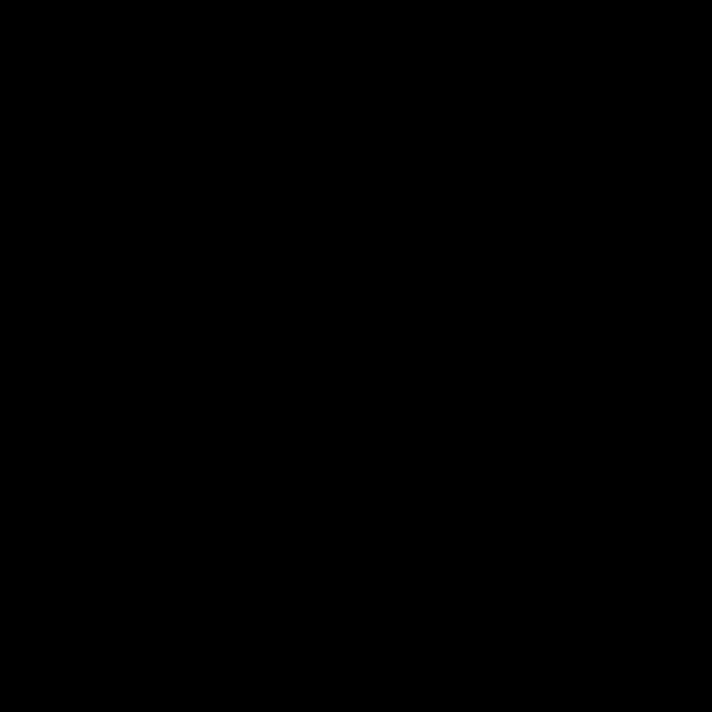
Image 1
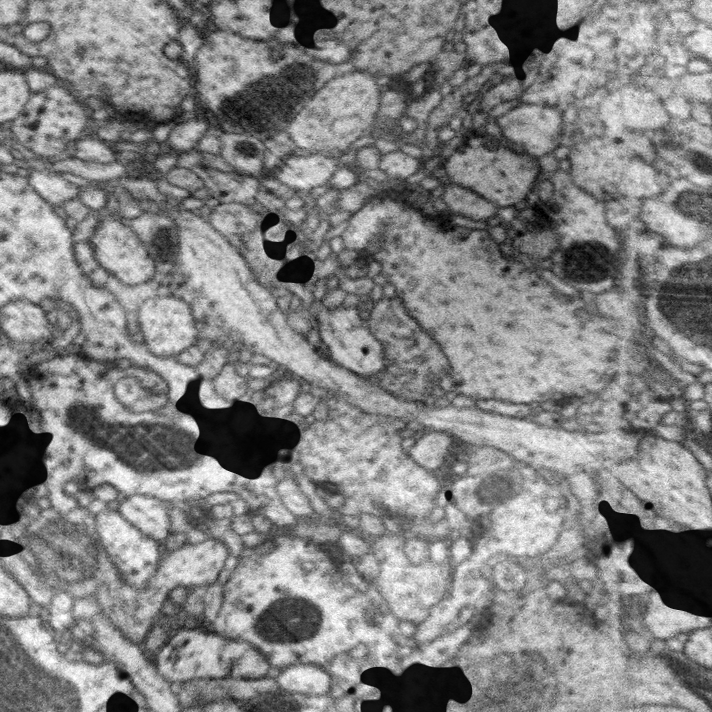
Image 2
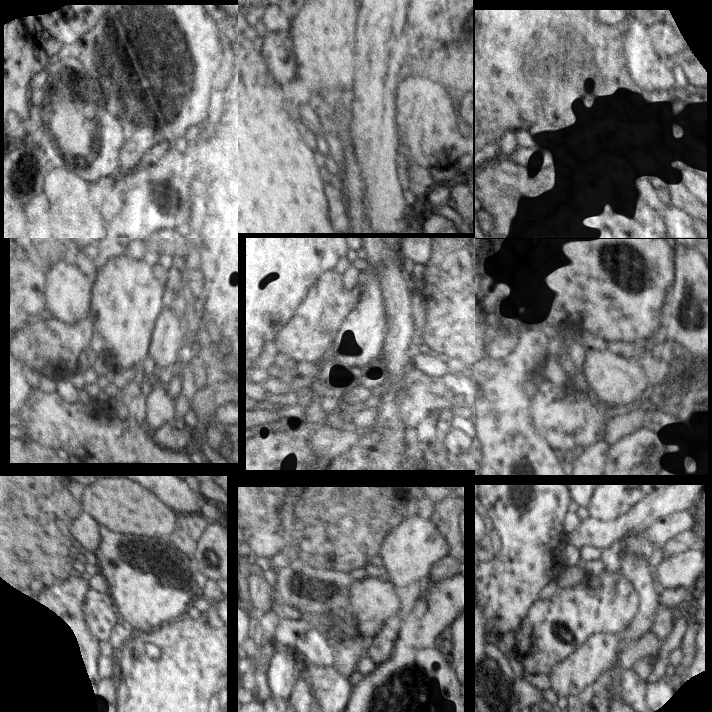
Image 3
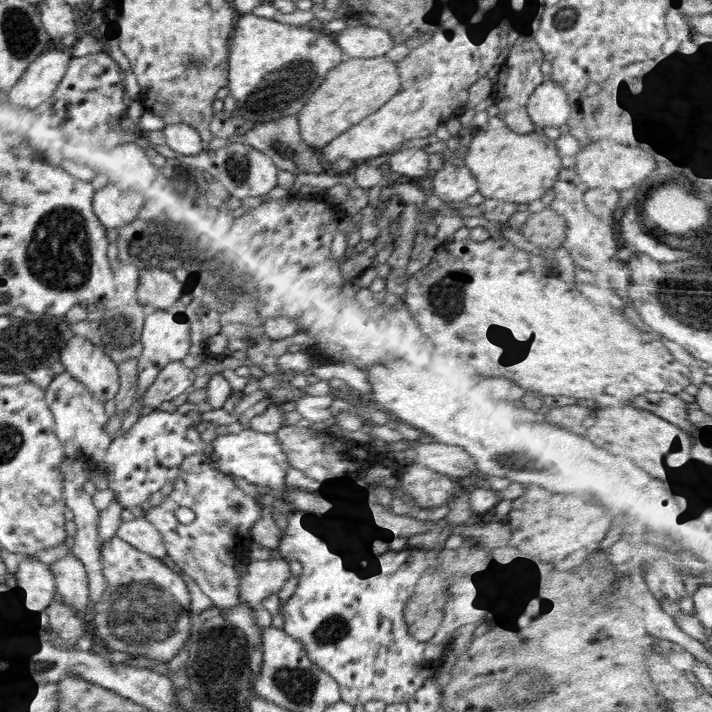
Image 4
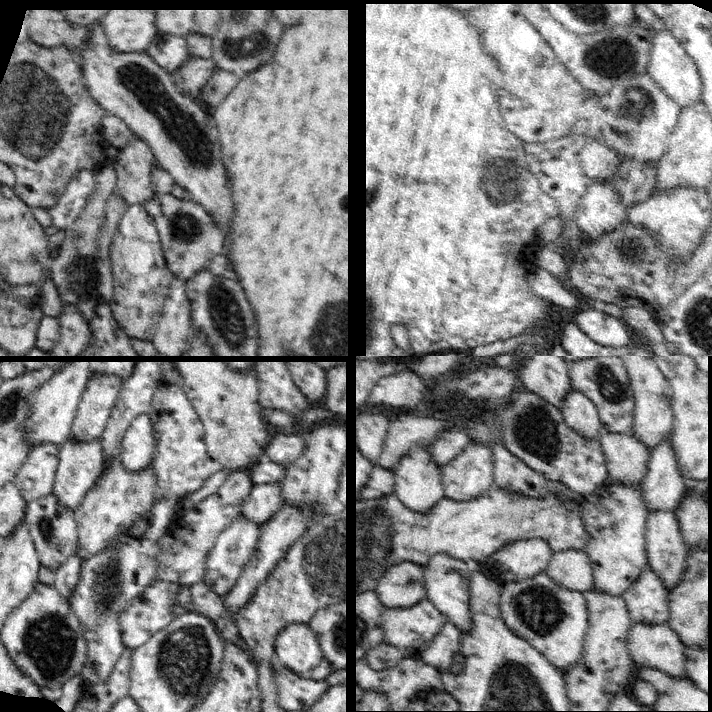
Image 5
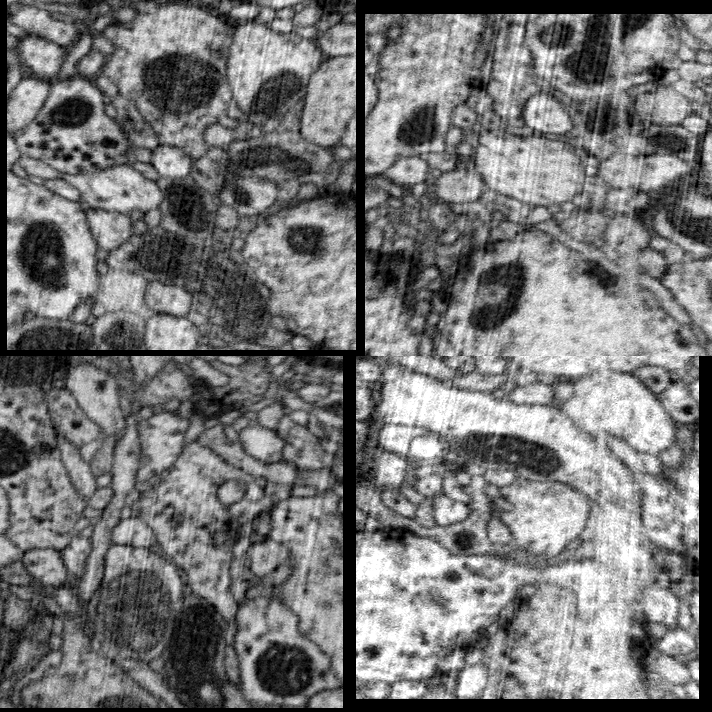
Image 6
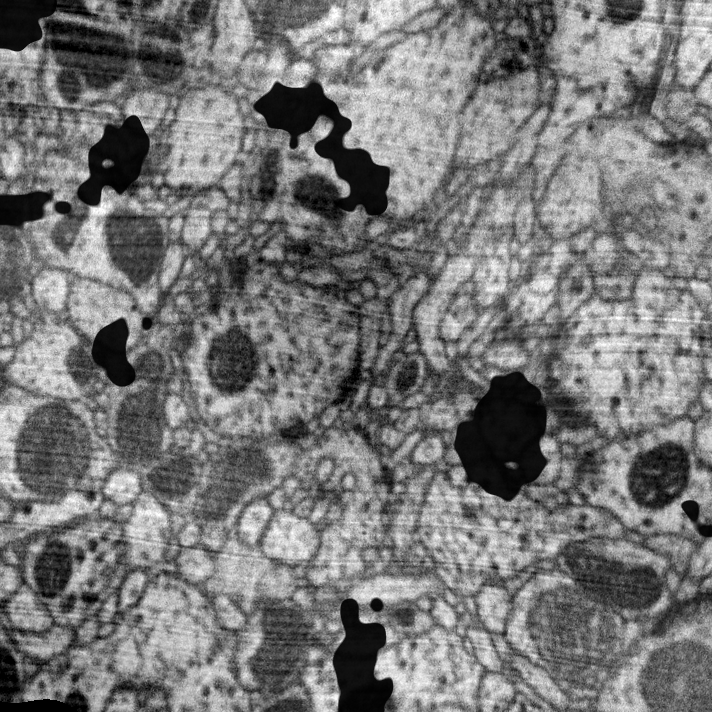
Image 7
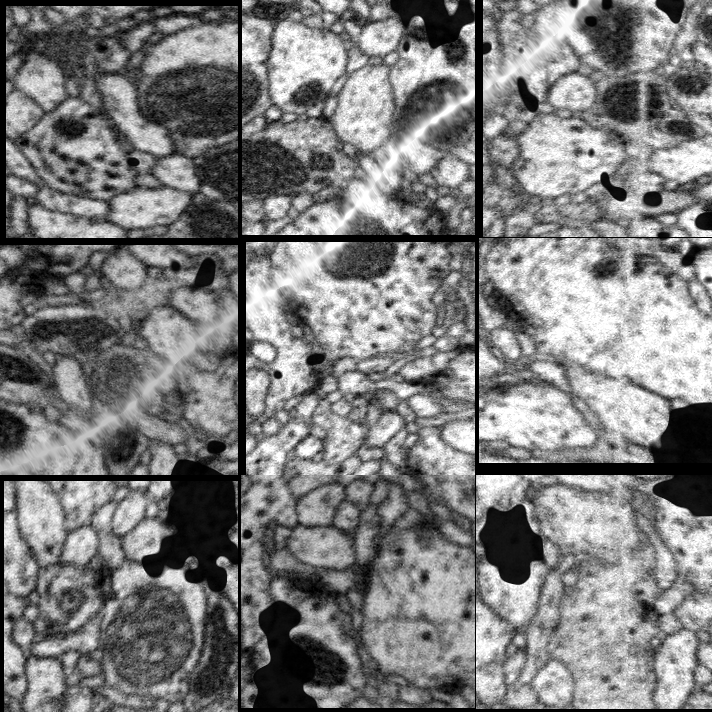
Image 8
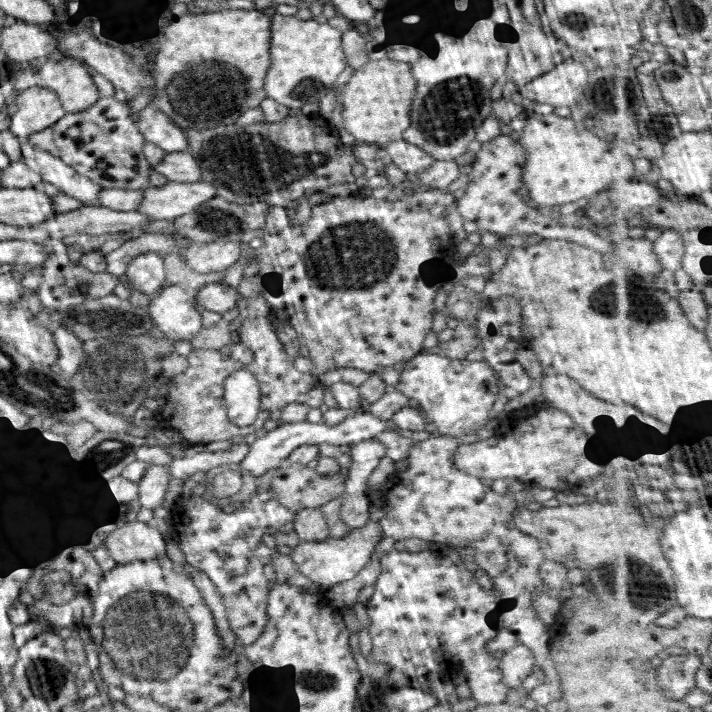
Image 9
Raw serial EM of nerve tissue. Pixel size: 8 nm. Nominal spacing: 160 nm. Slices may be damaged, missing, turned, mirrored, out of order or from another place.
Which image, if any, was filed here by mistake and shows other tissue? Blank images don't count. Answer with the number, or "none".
5

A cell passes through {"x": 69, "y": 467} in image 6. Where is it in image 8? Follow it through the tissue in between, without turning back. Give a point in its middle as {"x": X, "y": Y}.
{"x": 71, "y": 383}

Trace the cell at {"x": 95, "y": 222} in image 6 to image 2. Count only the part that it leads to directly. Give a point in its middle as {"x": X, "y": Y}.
{"x": 49, "y": 184}

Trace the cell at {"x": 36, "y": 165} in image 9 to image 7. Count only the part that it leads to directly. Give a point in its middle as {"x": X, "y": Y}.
{"x": 43, "y": 646}

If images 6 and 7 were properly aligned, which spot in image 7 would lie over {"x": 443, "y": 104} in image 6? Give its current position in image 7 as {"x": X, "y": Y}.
{"x": 120, "y": 221}

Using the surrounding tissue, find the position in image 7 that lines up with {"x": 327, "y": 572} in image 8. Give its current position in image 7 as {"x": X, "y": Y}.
{"x": 574, "y": 438}

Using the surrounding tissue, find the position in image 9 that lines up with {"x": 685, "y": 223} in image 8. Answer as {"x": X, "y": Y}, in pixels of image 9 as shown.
{"x": 670, "y": 240}

